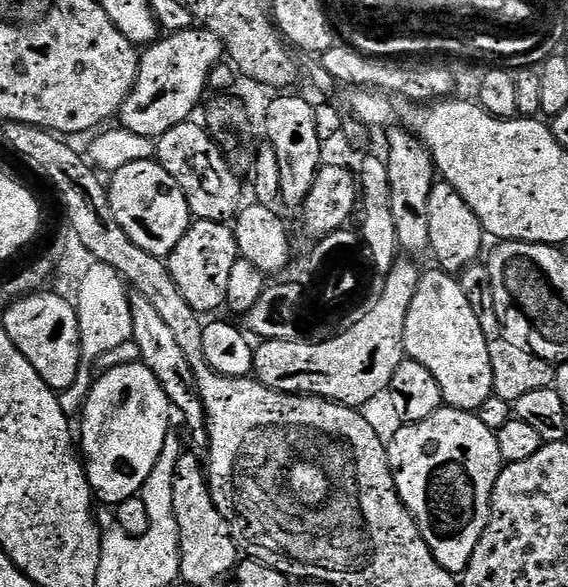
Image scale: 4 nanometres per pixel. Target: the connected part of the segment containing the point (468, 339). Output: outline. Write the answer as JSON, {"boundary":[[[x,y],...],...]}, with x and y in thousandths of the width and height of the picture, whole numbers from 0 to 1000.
{"boundary":[[[761,460],[743,467],[724,526],[717,526],[713,601],[773,649],[778,681],[789,692],[840,704],[868,673],[864,601],[857,601],[843,540],[836,540],[836,526],[829,526],[810,480],[785,462]]]}

